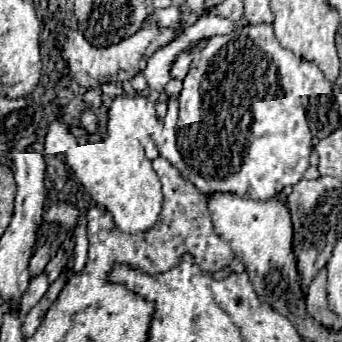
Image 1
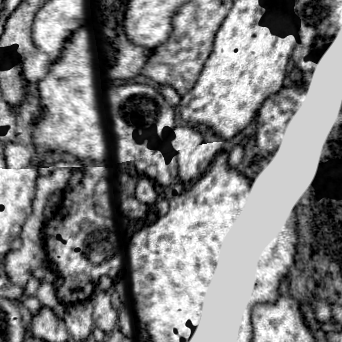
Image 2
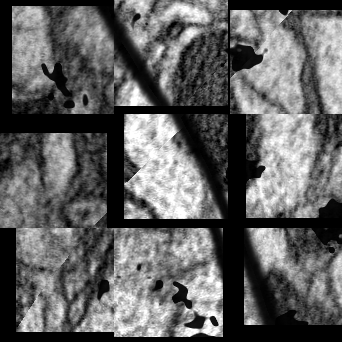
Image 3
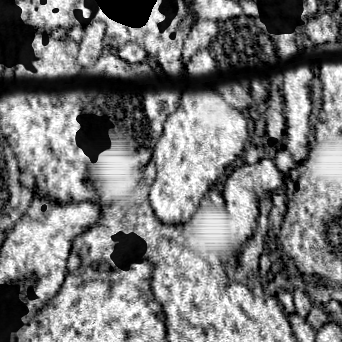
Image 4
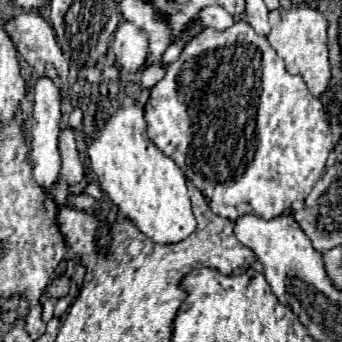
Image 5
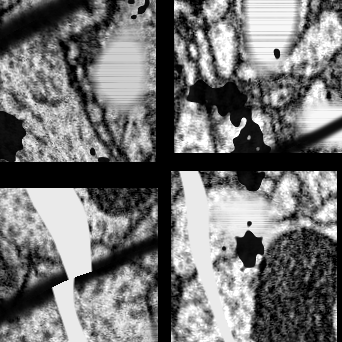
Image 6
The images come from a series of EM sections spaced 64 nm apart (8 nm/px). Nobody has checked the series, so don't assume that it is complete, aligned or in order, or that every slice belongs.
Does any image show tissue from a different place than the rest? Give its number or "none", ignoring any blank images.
2

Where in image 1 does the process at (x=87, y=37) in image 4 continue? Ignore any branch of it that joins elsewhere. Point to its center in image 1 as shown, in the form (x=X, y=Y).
(x=256, y=6)

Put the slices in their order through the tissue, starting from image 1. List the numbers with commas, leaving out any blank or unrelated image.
1, 3, 6, 5, 4

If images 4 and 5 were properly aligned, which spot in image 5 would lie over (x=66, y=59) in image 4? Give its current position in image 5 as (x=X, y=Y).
(x=282, y=30)

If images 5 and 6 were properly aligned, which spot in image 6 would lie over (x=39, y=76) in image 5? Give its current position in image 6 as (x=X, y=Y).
(x=325, y=72)

